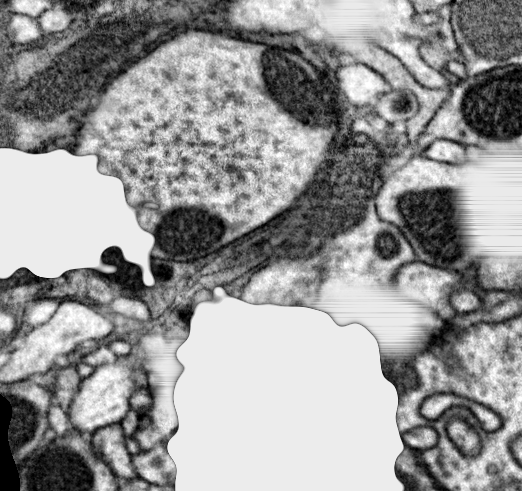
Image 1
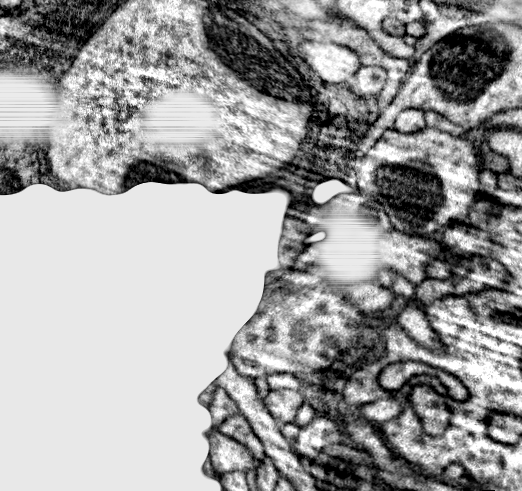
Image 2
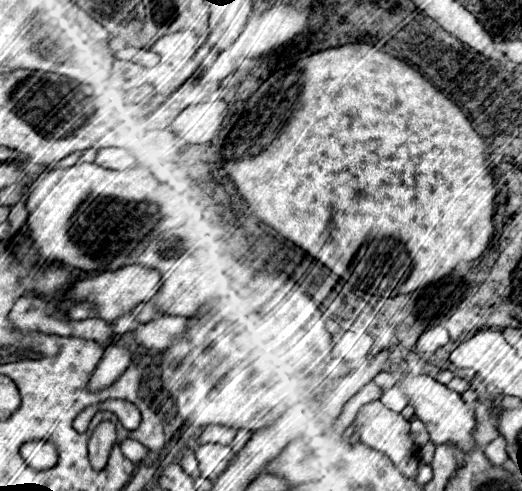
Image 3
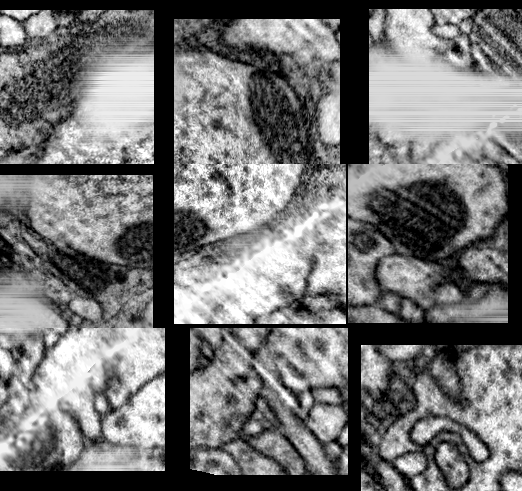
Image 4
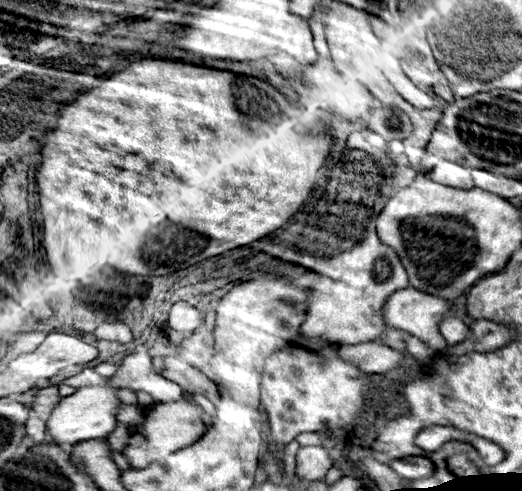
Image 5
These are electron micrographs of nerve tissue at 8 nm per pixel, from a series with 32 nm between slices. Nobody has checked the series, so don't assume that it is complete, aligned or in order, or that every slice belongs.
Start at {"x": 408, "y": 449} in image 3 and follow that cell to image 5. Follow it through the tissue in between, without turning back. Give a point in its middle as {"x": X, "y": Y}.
{"x": 171, "y": 426}

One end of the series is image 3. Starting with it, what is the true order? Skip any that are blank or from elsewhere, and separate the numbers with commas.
3, 2, 4, 1, 5

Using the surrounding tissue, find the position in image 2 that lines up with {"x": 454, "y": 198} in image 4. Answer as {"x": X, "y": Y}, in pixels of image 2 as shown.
{"x": 432, "y": 175}

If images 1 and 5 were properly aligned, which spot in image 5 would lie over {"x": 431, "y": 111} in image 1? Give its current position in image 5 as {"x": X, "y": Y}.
{"x": 427, "y": 133}

